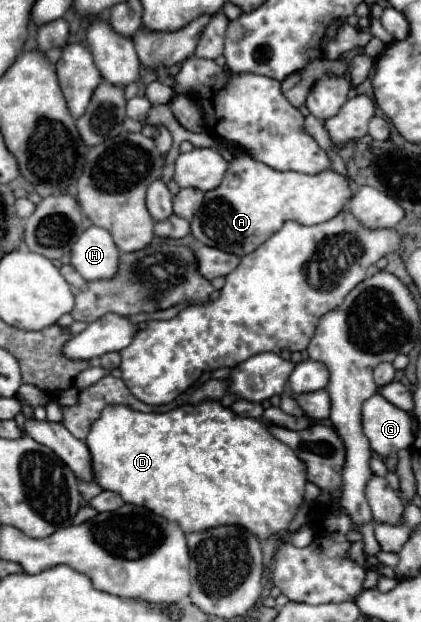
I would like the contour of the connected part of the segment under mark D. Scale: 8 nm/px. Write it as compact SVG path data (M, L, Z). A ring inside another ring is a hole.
M219 400L185 404L161 414L145 414L121 404L107 406L91 424L85 444L91 452L93 480L103 490L117 492L127 504L145 506L171 522L179 522L183 532L239 524L259 540L267 540L289 528L307 484L305 464L289 446L273 438L261 420L239 416L221 406Z

